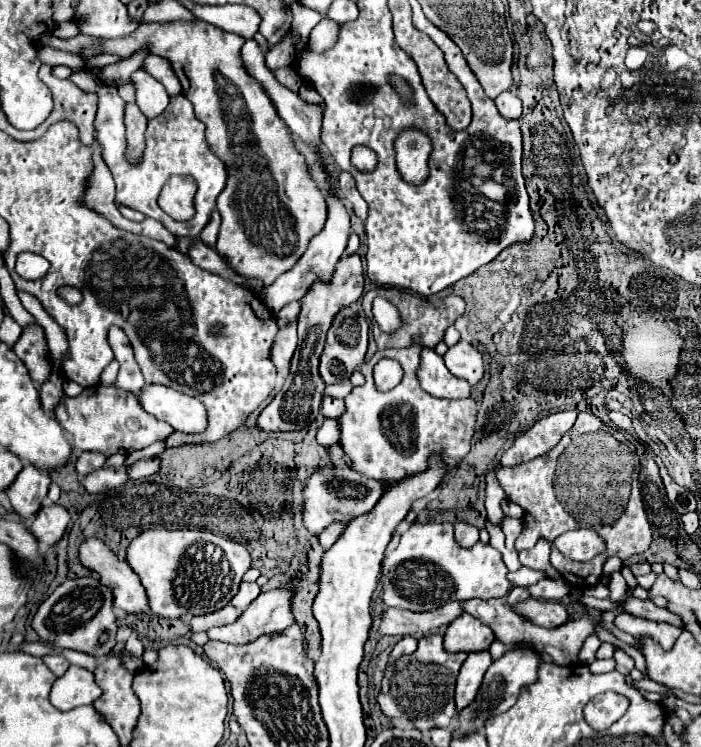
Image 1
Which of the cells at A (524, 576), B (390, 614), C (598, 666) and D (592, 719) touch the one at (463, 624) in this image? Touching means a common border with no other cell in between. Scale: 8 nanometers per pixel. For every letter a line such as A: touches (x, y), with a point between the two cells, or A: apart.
A: apart
B: touches (452, 621)
C: apart
D: apart

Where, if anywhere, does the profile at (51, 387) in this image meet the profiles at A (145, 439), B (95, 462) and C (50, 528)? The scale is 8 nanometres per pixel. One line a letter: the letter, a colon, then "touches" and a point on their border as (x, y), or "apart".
A: touches (55, 404)
B: apart
C: apart

